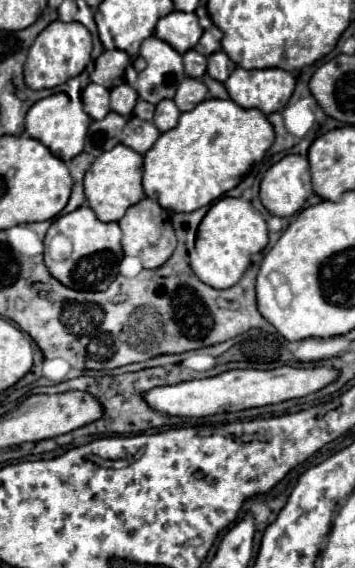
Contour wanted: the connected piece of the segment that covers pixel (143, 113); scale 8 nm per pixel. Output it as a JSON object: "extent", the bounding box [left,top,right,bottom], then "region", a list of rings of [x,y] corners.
{"extent":[133,99,155,121],"region":[[[139,99],[137,105],[135,105],[135,109],[133,109],[133,115],[139,117],[139,119],[145,119],[145,121],[151,121],[153,119],[153,111],[155,111],[153,103],[147,103],[147,101]]]}

